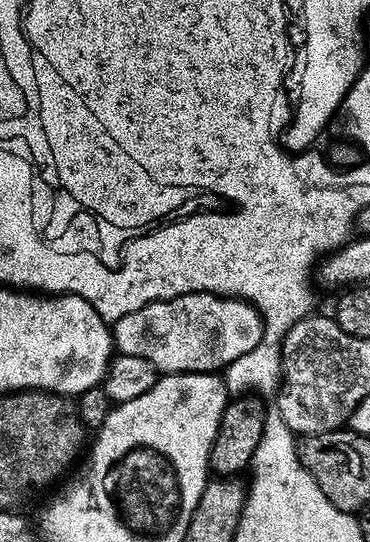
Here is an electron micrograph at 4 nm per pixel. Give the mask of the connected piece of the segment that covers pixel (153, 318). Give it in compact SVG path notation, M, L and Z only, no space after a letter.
M213 292L169 295L126 314L112 328L115 347L123 355L144 358L160 374L223 373L242 354L256 349L263 337L264 320L255 305L235 296L216 296Z

